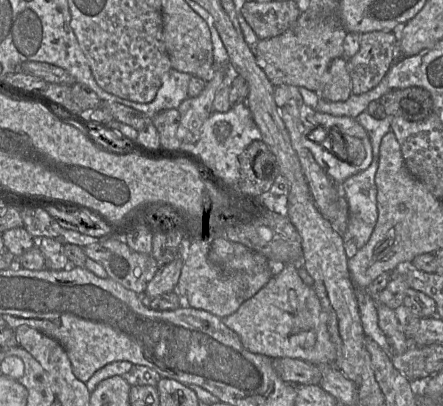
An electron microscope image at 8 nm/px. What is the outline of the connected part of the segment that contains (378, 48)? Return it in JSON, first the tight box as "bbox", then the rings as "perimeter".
{"bbox":[346,31,397,94],"perimeter":[[[372,31],[360,34],[358,52],[346,60],[352,94],[363,94],[385,77],[397,59],[397,32]]]}

